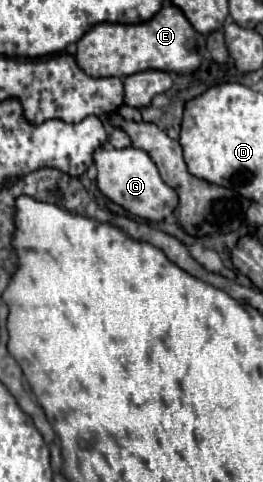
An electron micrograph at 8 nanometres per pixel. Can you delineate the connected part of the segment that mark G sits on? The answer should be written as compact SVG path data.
M112 146L100 148L94 154L94 162L98 168L98 188L100 192L110 198L114 204L122 206L124 210L128 210L134 216L146 218L150 222L160 222L166 216L170 216L174 212L174 208L178 206L178 194L174 188L170 188L158 174L156 164L152 162L150 154L138 148L122 148L116 150Z

